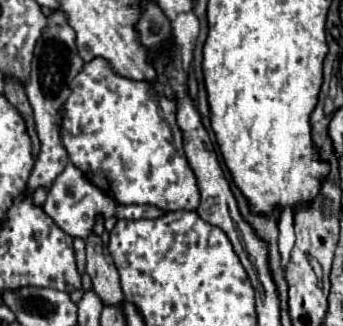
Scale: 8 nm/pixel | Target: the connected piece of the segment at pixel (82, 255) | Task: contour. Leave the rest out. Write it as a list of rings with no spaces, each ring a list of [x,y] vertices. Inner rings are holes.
[[[74,239],[74,253],[76,253],[78,271],[80,271],[80,273],[84,273],[84,269],[86,269],[86,251],[84,251],[84,239]]]

